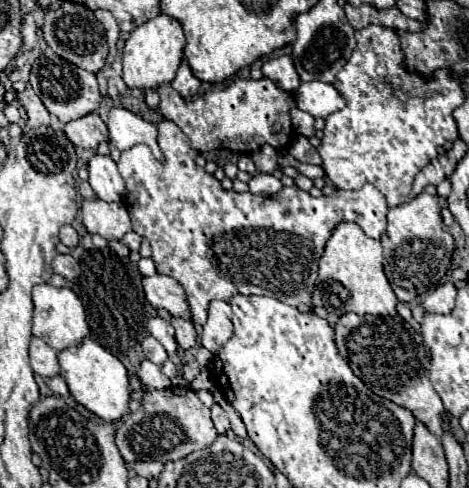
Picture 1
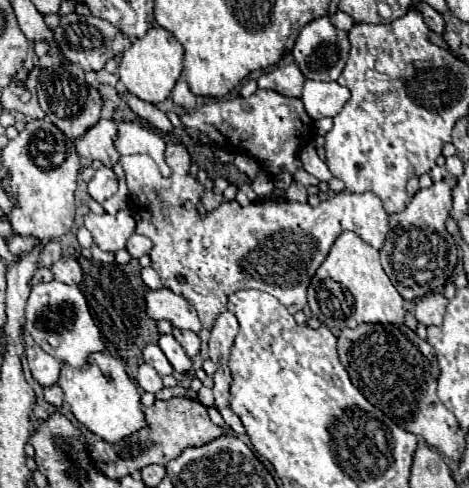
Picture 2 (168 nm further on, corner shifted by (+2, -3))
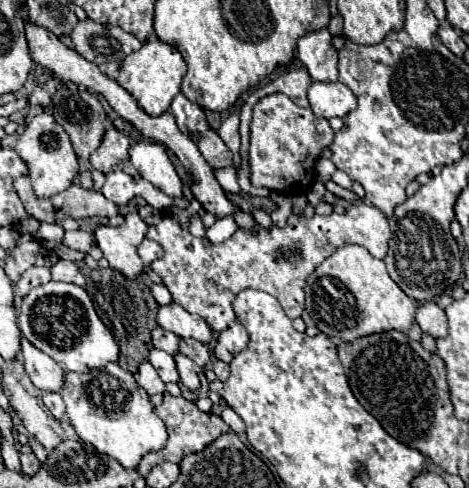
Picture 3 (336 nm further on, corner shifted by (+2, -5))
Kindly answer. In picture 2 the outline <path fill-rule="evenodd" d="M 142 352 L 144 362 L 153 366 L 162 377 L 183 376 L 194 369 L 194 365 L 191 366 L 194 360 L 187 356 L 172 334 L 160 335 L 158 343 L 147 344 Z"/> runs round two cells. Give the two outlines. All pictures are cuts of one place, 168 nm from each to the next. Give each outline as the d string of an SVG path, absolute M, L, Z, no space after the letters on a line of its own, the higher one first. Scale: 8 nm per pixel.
M172 334L160 335L158 346L165 353L171 366L173 366L175 374L183 376L194 369L194 365L191 366L194 360L187 356L181 344L175 340Z
M158 343L147 344L142 352L144 362L153 366L156 372L162 377L175 375L173 366L171 366L169 360L167 360L165 353L161 350L160 346L158 346Z

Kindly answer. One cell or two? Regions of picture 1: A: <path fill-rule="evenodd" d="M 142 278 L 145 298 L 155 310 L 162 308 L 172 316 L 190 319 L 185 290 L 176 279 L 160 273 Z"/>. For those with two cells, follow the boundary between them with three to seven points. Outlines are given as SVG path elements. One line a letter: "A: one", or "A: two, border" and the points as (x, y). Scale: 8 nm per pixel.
A: one

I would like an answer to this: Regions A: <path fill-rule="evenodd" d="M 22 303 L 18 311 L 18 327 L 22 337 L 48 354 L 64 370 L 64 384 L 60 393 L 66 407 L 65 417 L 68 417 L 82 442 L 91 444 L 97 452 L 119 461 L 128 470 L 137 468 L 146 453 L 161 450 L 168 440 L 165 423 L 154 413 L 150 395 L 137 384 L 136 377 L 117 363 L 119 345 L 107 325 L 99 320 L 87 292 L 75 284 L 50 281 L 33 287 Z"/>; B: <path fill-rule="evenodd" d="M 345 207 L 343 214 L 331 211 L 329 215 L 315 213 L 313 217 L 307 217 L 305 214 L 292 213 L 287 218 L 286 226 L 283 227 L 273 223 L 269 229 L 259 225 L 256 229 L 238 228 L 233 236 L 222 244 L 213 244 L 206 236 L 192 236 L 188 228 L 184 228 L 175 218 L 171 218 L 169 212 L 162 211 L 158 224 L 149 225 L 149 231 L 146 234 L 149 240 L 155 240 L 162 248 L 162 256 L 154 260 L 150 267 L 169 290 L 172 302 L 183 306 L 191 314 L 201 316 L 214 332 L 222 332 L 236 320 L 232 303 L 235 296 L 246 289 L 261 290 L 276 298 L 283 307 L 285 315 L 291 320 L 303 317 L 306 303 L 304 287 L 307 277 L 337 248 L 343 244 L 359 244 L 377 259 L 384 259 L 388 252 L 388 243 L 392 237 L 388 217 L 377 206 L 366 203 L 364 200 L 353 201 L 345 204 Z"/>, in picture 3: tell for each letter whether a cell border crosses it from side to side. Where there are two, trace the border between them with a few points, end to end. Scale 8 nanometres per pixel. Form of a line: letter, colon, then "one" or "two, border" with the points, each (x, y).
A: two, border (116, 363), (108, 361), (101, 367), (93, 367), (86, 371), (71, 370), (65, 373)
B: one

